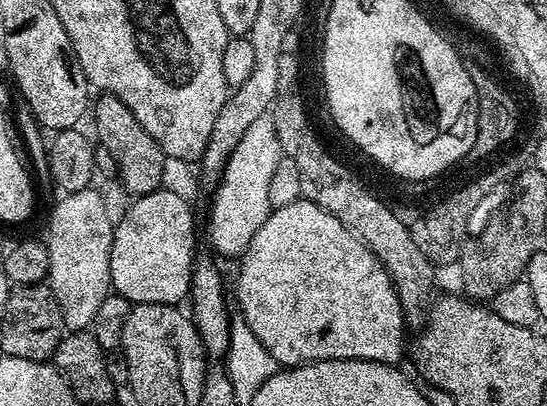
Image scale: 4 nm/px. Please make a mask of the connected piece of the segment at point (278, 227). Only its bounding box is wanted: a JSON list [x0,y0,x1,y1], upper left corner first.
[238,197,408,368]

